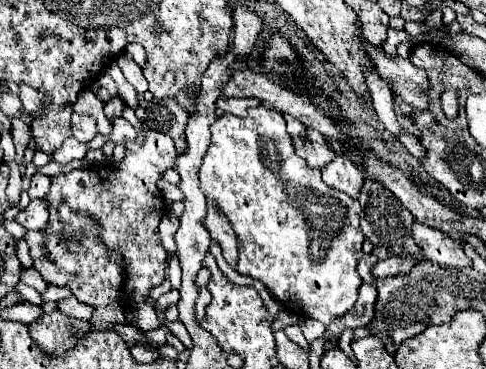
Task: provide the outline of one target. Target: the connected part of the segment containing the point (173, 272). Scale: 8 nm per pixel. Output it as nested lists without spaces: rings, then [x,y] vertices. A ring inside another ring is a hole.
[[[175,255],[169,261],[169,281],[171,281],[173,289],[179,289],[179,285],[181,285],[181,267],[179,267],[179,259]]]

